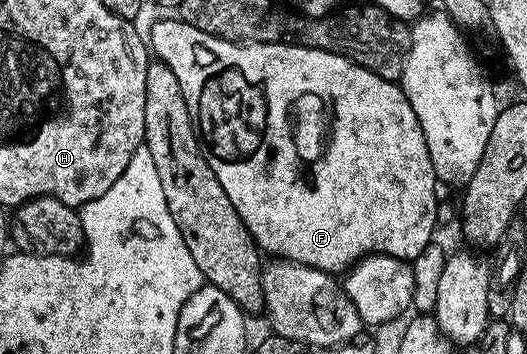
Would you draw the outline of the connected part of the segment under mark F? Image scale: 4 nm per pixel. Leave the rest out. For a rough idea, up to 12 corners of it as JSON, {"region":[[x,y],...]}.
{"region":[[178,18],[149,48],[264,253],[415,262],[437,181],[396,81]]}

